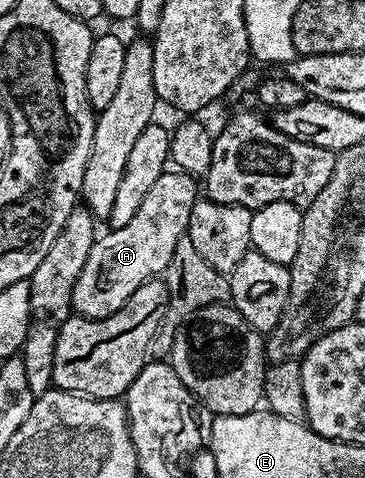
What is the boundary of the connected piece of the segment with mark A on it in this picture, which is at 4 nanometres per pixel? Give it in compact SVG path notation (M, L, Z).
M167 171L156 179L156 183L144 195L144 203L140 203L140 211L125 227L110 229L106 234L99 236L94 242L92 251L88 253L88 263L84 263L84 271L80 271L80 279L76 279L76 287L70 296L70 305L73 312L80 317L107 317L124 303L146 281L155 280L159 275L165 274L168 259L172 259L172 251L176 251L176 243L187 236L190 227L190 216L194 202L199 200L200 185L190 174L181 171Z

